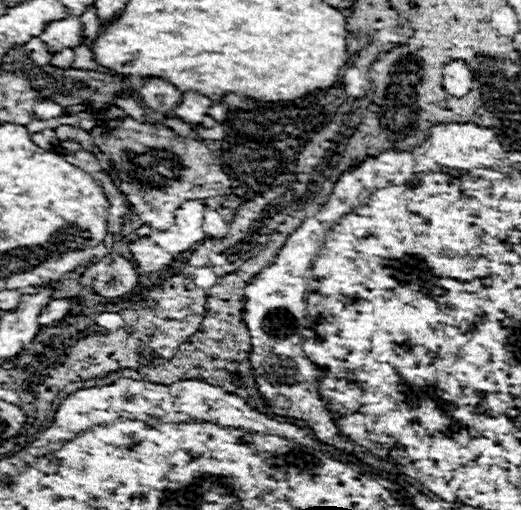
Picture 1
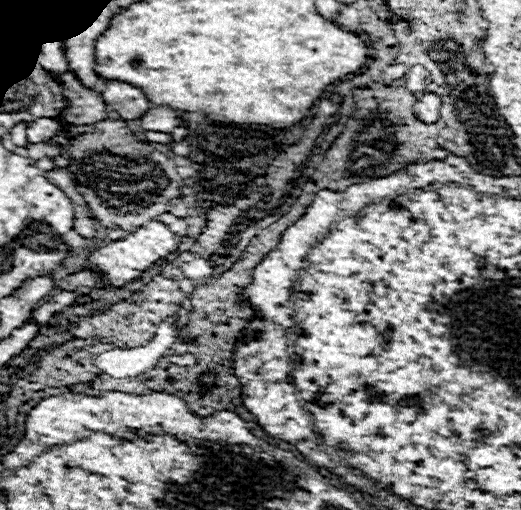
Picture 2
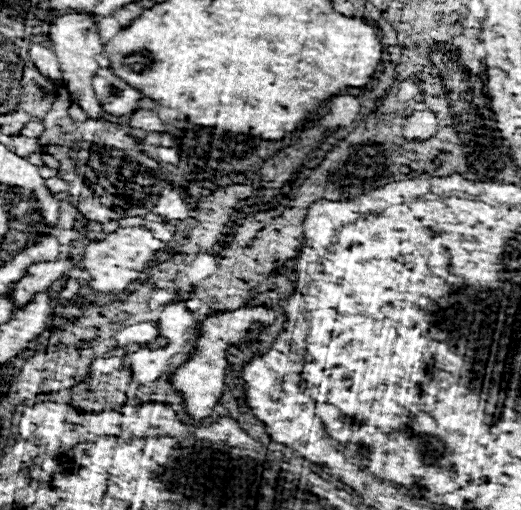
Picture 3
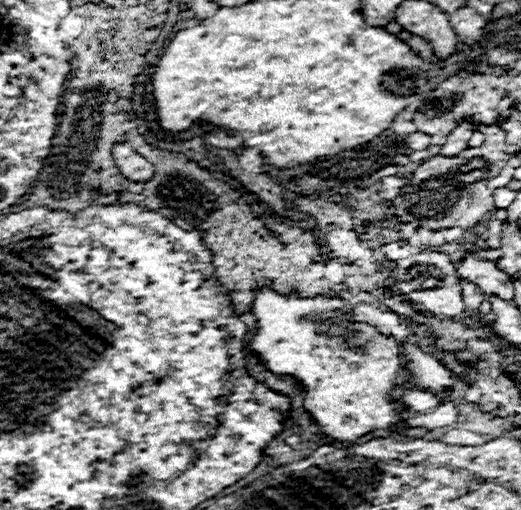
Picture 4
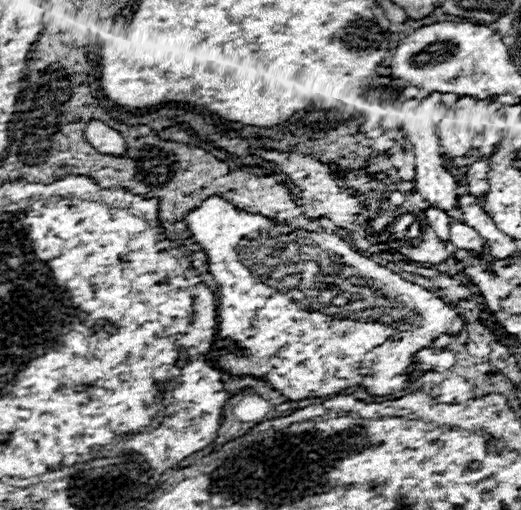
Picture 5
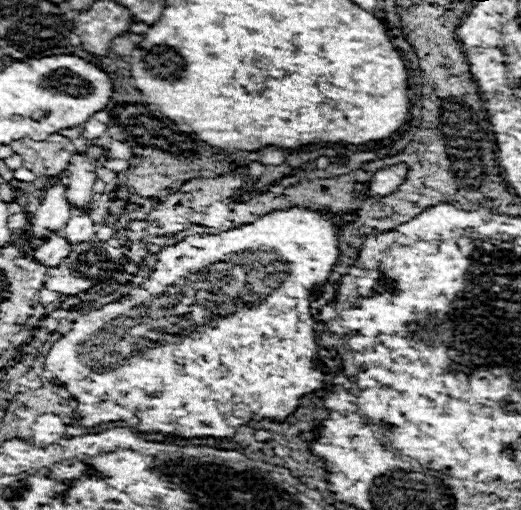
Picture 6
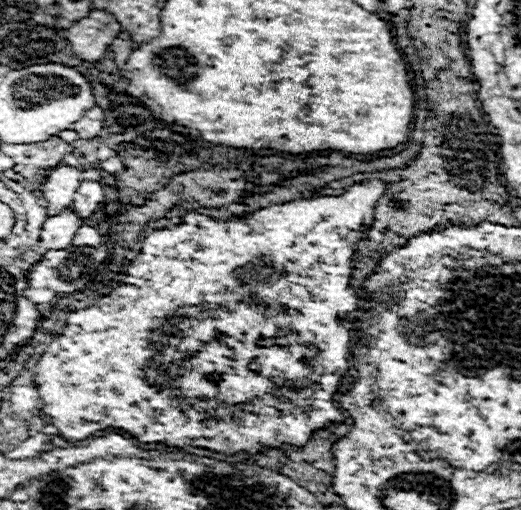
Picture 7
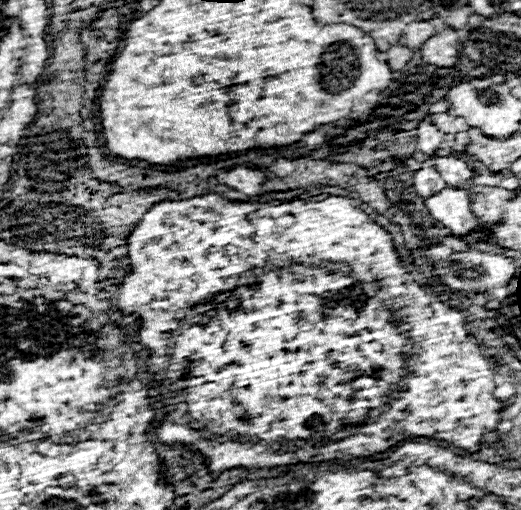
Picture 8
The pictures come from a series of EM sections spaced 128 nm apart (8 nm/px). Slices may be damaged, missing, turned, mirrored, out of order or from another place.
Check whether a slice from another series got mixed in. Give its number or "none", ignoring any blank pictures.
none

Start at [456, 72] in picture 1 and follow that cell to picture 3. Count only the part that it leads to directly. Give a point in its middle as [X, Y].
[421, 126]

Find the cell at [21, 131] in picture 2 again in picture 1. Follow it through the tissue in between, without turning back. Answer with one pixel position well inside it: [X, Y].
[44, 111]

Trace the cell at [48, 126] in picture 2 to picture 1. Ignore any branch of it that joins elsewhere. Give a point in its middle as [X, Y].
[47, 139]

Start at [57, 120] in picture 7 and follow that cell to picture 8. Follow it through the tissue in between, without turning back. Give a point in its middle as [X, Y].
[486, 105]

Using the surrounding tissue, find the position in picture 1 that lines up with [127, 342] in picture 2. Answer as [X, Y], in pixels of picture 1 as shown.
[151, 331]

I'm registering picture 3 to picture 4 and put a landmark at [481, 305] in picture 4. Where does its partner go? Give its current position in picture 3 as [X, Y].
[61, 283]

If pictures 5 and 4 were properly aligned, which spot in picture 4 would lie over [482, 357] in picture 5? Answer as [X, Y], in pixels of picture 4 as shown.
[508, 411]

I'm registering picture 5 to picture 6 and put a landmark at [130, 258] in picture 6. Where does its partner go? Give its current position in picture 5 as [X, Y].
[382, 229]

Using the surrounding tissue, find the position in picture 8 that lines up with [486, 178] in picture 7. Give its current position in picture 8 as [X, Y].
[34, 178]

